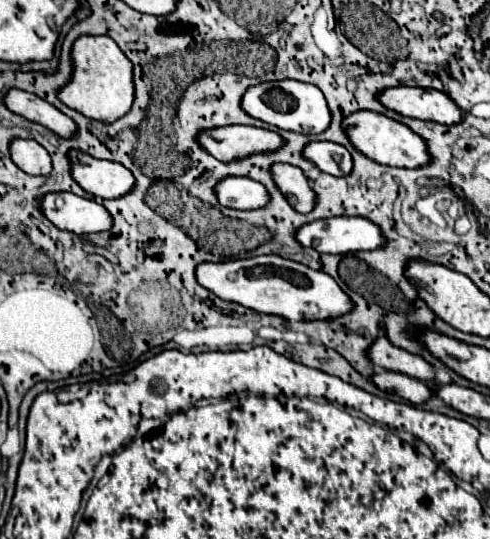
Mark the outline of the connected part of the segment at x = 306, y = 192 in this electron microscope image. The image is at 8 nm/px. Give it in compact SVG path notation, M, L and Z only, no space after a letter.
M275 163L269 167L271 177L279 191L285 195L287 203L299 211L299 213L309 213L315 205L315 193L307 185L307 177L299 167L287 165L287 163Z

